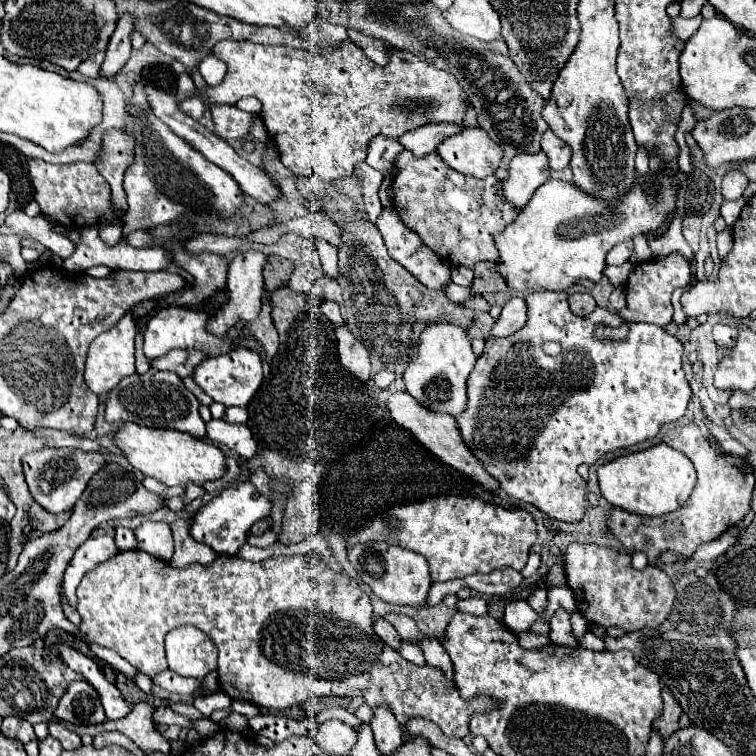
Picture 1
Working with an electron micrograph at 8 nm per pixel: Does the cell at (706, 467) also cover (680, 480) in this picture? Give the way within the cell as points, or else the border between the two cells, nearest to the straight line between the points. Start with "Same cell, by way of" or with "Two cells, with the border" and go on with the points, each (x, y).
Two cells, with the border (638, 515), (660, 517), (680, 509), (689, 500), (696, 485), (696, 469), (693, 462), (681, 451), (677, 451), (670, 445), (665, 445), (662, 442)

